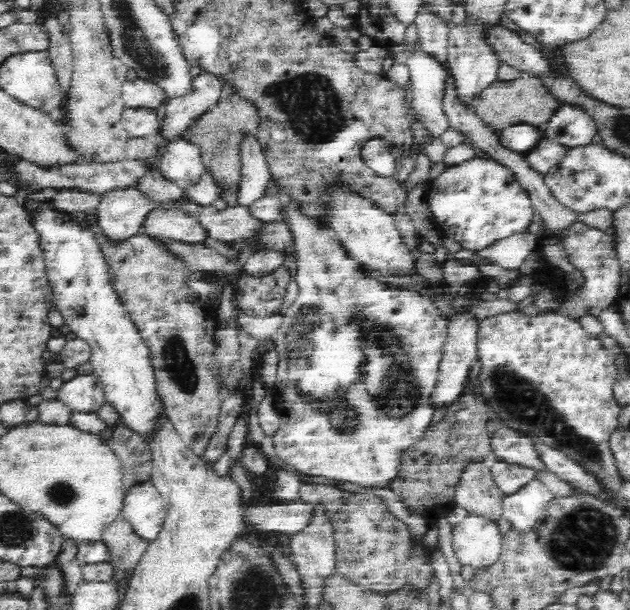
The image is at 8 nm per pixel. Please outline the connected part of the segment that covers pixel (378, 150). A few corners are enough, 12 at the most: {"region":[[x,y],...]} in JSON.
{"region":[[383,139],[365,142],[364,164],[377,176],[392,177],[396,159]]}

